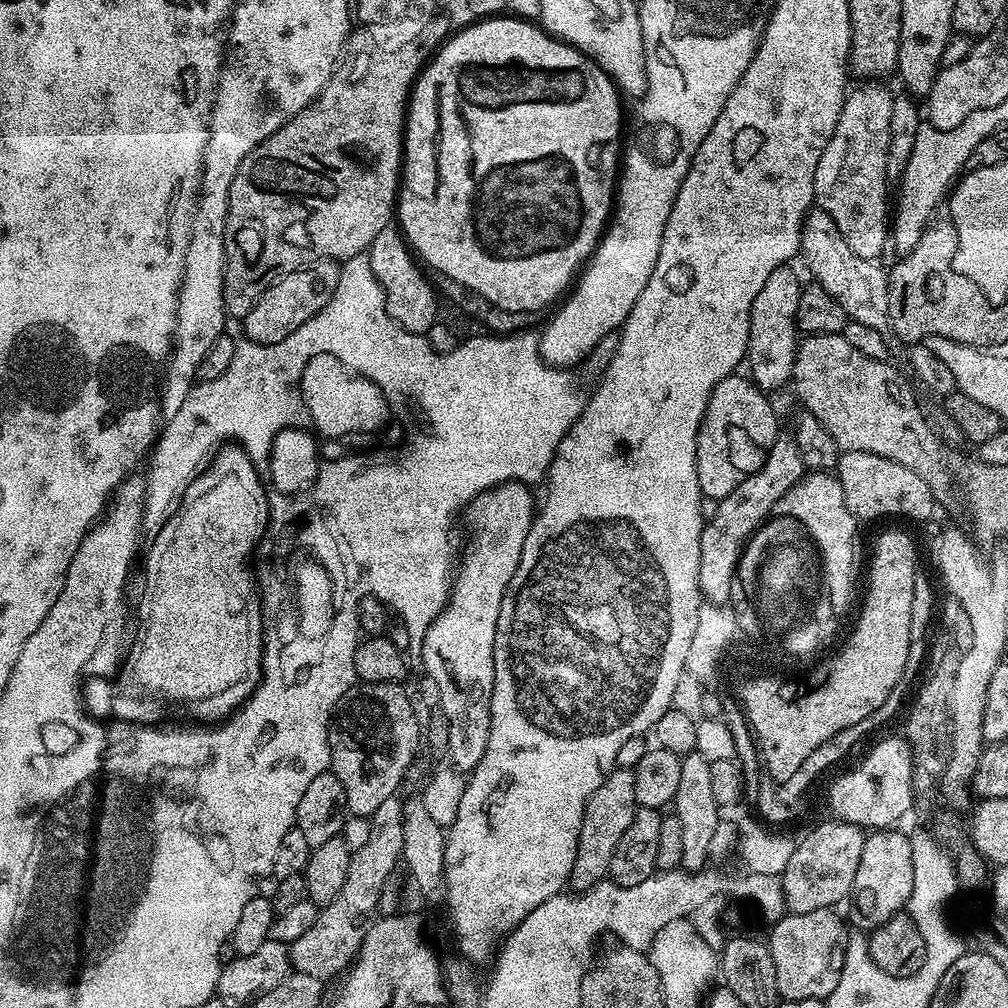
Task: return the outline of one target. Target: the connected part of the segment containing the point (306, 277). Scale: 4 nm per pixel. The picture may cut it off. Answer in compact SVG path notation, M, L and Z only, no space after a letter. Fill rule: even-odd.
M317 260L314 266L300 268L296 272L286 274L281 280L274 281L264 291L262 298L254 302L250 314L242 318L243 335L259 344L282 342L284 338L294 334L294 330L310 322L310 318L314 318L314 314L318 314L322 306L330 303L334 290L338 290L339 277L340 264L337 261Z

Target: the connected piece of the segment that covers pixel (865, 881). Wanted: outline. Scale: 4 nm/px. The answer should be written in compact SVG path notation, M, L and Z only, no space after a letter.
M872 830L865 835L864 845L862 846L862 862L858 862L858 874L854 874L854 886L850 893L850 905L852 904L852 909L849 910L848 916L846 915L846 920L849 925L852 924L856 928L868 928L867 930L875 930L883 926L886 921L892 916L901 915L905 911L908 899L910 898L910 889L914 886L914 854L912 853L912 841L910 839L909 833L896 832L900 830Z

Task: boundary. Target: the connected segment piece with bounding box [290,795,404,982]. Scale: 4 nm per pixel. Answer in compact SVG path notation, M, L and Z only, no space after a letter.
M399 795L386 798L386 802L374 810L365 840L355 845L350 858L350 870L346 870L346 882L338 898L323 905L318 914L318 922L314 922L314 926L310 926L302 938L290 945L295 971L310 974L310 978L318 978L321 982L329 982L336 975L339 977L360 955L362 942L377 919L382 890L386 882L393 879L392 870L402 860L403 817L404 800Z

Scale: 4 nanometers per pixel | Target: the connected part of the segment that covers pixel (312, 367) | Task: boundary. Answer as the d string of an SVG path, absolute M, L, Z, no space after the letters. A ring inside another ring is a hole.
M323 350L315 354L303 368L300 375L300 396L313 429L325 439L343 439L352 434L366 434L378 429L381 431L392 414L381 385L365 375L354 373ZM316 402L322 404L322 412L326 414L322 424L316 414L313 414L314 408L318 408Z

